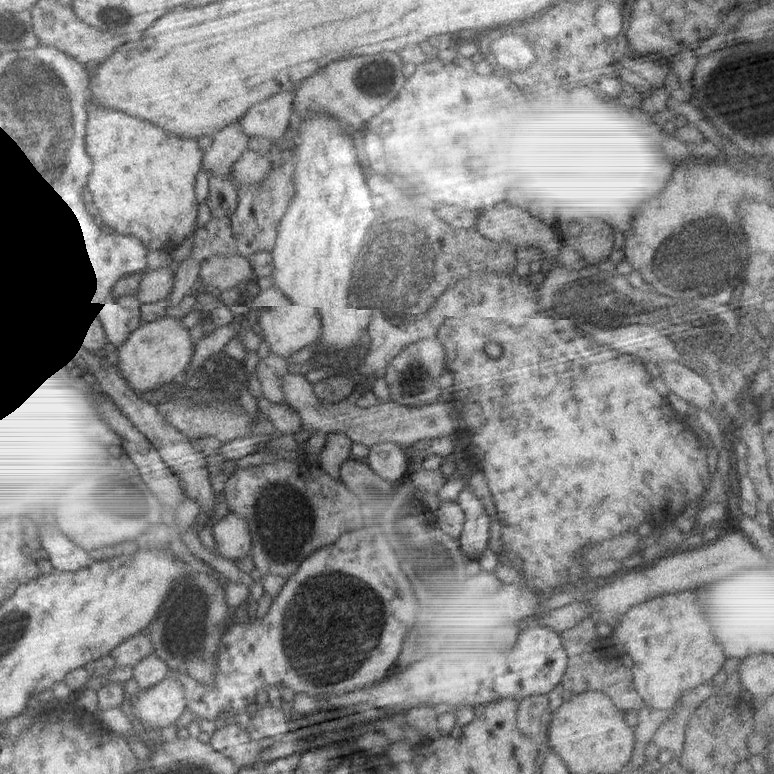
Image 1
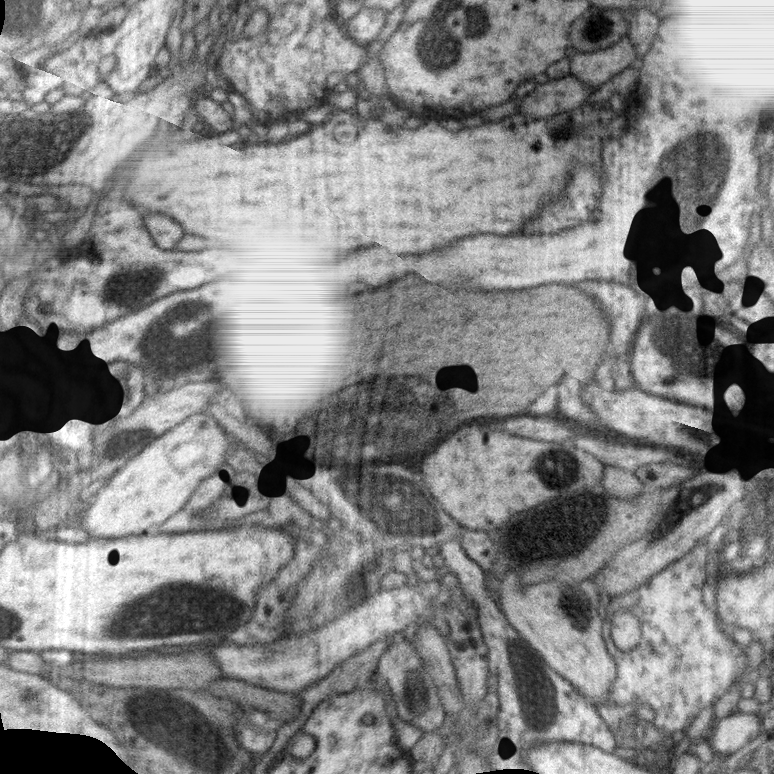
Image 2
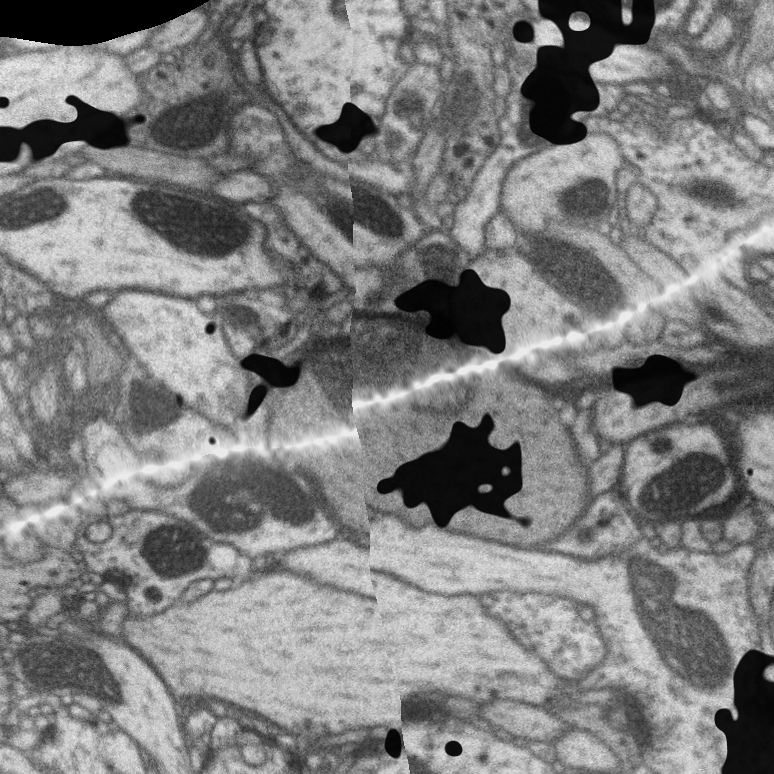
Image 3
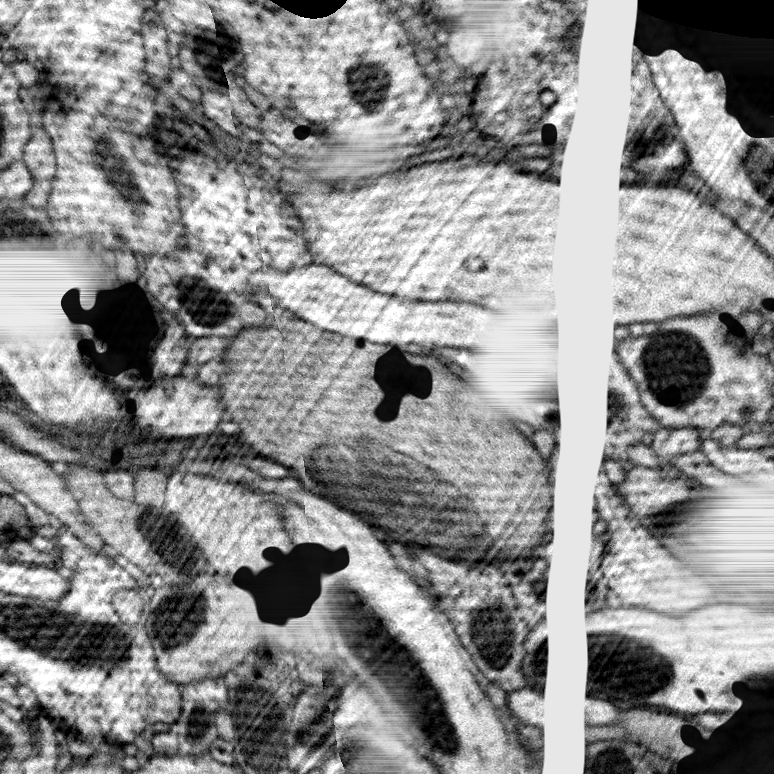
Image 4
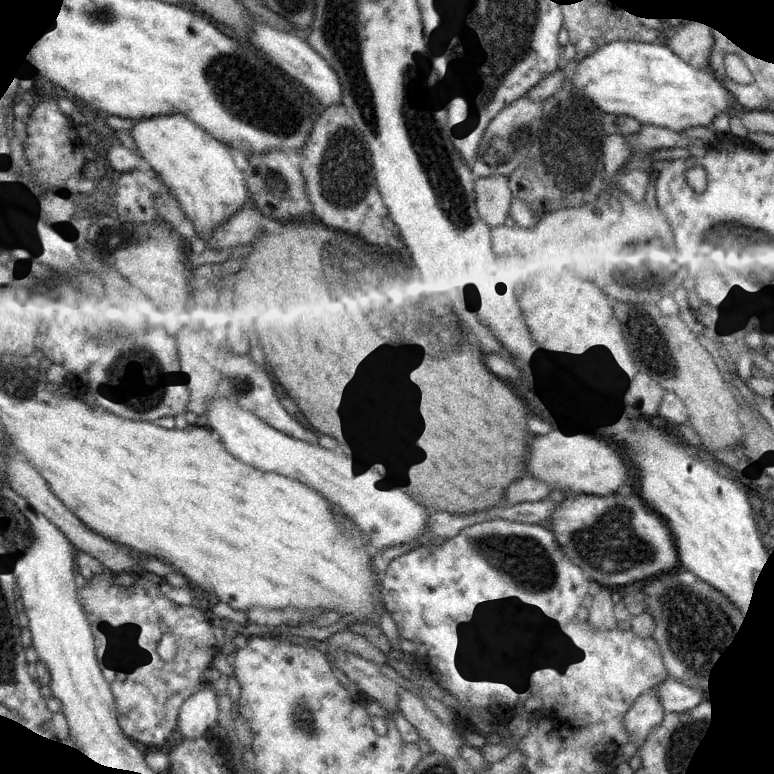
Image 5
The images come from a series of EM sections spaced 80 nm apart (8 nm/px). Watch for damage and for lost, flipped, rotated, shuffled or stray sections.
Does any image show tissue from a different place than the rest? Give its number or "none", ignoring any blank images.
1

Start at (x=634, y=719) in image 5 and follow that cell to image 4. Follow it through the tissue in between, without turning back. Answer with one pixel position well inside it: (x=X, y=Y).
(x=38, y=157)

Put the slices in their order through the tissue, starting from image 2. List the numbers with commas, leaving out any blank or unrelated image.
2, 3, 4, 5

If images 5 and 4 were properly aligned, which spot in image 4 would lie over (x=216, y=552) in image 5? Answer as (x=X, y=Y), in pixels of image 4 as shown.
(x=487, y=208)

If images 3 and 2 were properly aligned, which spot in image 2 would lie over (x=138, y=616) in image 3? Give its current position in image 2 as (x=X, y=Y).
(x=104, y=206)

